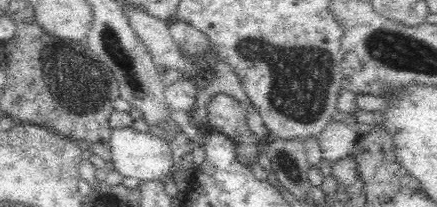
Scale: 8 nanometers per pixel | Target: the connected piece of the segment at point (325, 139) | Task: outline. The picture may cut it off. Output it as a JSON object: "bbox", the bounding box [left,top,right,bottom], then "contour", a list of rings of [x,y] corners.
{"bbox":[318,120,358,163],"contour":[[[333,120],[318,138],[322,160],[335,163],[337,160],[344,159],[354,151],[358,139],[358,133],[352,127]]]}

